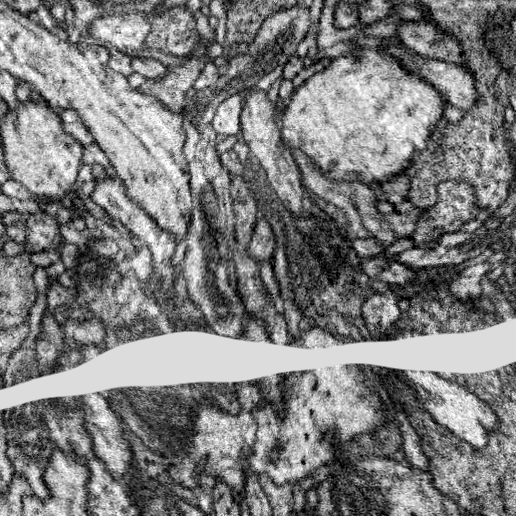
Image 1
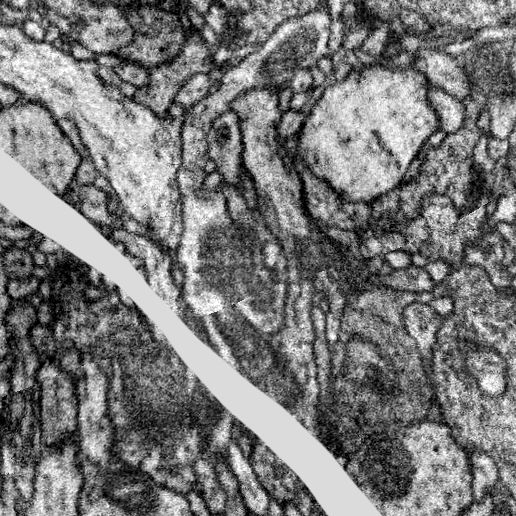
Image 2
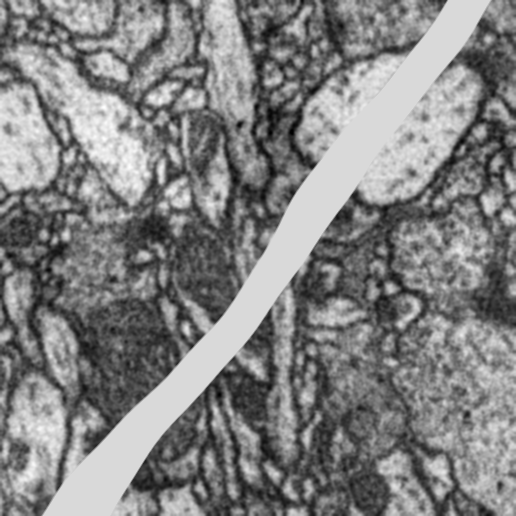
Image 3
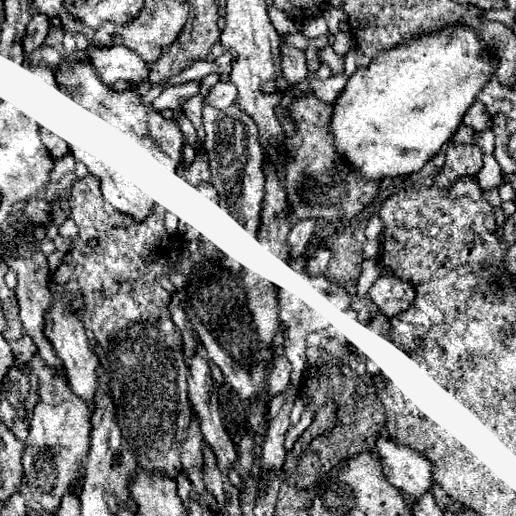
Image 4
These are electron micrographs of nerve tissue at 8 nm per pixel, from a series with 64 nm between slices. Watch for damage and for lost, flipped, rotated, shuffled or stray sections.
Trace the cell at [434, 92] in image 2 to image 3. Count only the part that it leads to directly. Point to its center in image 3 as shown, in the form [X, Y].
[478, 135]

